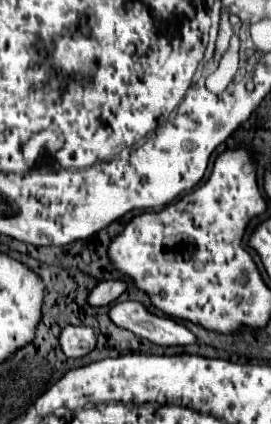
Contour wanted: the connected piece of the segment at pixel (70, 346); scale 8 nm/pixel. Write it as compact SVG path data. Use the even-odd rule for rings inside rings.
M66 326L60 332L60 348L68 358L82 358L94 350L94 330L86 326Z

